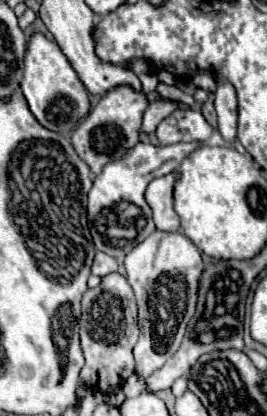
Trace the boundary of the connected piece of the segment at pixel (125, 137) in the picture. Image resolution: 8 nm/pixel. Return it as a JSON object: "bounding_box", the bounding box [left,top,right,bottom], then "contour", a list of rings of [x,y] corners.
{"bounding_box":[70,86,150,174],"contour":[[[116,86],[78,124],[70,142],[76,154],[90,166],[94,174],[100,174],[104,164],[112,160],[120,160],[128,150],[132,150],[140,142],[142,138],[140,124],[142,124],[148,104],[150,102],[142,90],[134,90],[132,86]]]}

